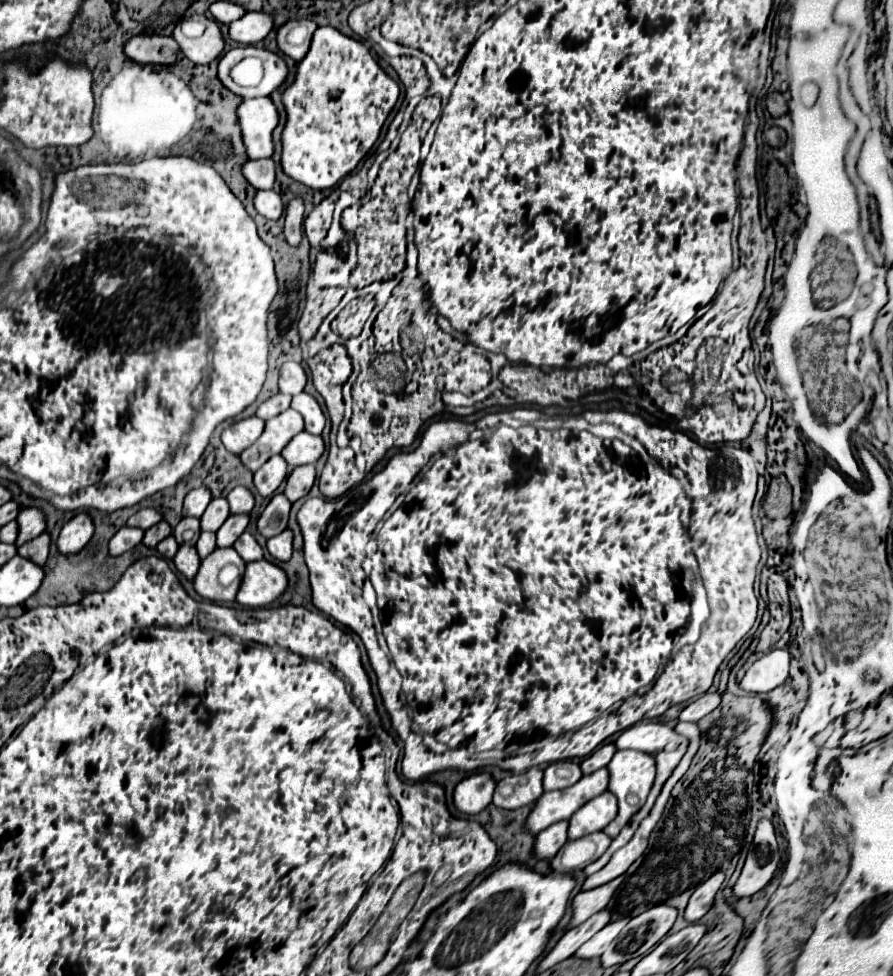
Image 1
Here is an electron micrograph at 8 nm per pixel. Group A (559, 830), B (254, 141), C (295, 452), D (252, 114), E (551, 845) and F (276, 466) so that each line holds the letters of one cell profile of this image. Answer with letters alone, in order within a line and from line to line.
A E
B D
C
F

